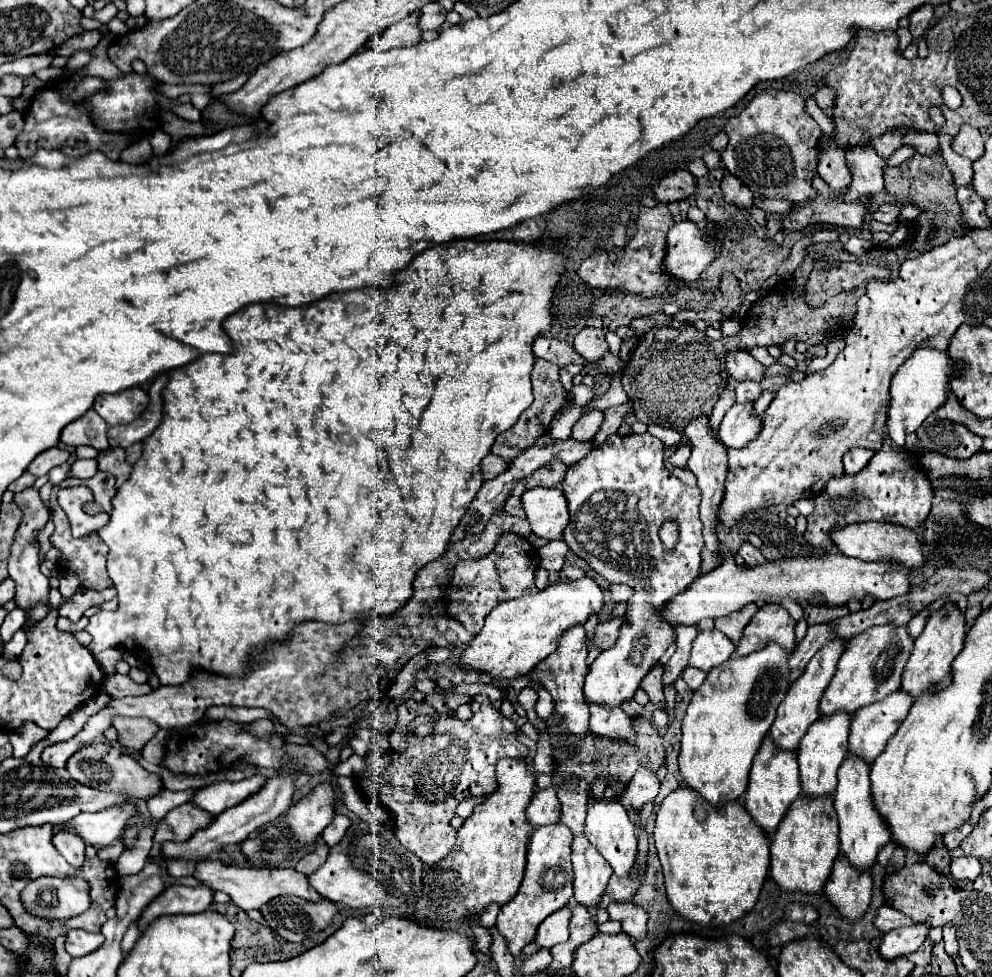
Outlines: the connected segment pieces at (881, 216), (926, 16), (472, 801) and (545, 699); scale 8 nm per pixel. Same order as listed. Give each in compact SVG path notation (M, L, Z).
M889 202L889 204L881 204L877 212L873 212L873 218L877 222L885 222L885 224L891 224L899 218L899 212L903 208L903 202Z
M925 4L921 8L917 8L911 16L909 16L909 32L913 34L913 38L921 38L925 34L925 30L929 28L933 20L933 6Z
M469 798L469 800L463 800L459 806L457 806L457 816L461 816L461 818L467 818L471 812L473 812L473 808L477 806L477 804L481 804L483 802L483 798Z
M535 688L535 690L539 694L539 700L537 700L535 710L537 710L537 716L541 720L545 720L553 712L553 698L549 696L549 692L545 692L545 688Z

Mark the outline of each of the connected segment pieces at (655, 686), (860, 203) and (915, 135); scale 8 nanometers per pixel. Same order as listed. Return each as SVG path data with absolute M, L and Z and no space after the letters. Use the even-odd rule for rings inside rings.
M655 664L655 666L649 670L649 674L641 680L641 684L639 684L639 688L647 692L649 700L651 700L657 708L665 708L661 676L663 676L663 666L661 666L661 664Z
M819 176L813 178L813 188L817 192L817 196L813 196L813 200L805 200L805 204L793 204L791 210L781 218L781 230L785 234L789 232L801 232L803 228L811 226L811 224L829 224L829 226L843 226L843 228L861 228L867 222L867 214L869 214L869 202L871 202L871 194L863 194L853 202L845 202L843 196L847 192L847 188L843 190L833 190L827 186L827 182Z
M907 132L903 136L903 144L915 148L915 152L921 156L933 156L939 152L937 134L933 132Z

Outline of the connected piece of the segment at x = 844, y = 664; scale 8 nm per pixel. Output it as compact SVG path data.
M871 626L865 632L853 636L849 648L839 658L837 672L821 698L821 714L833 714L837 710L847 710L849 714L853 714L855 710L869 706L877 700L883 700L885 696L895 692L901 686L901 674L911 656L911 650L913 638L909 636L905 626Z

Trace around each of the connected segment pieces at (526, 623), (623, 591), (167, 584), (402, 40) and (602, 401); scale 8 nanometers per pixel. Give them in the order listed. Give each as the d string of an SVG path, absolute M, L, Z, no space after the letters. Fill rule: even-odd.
M591 576L581 580L557 582L549 588L521 596L517 600L501 602L485 618L485 626L471 642L465 644L455 664L463 670L485 672L493 678L517 678L531 672L541 660L555 652L561 634L577 624L585 624L593 612L601 612L603 592Z
M611 584L609 592L611 592L611 600L619 604L619 602L627 602L629 600L629 596L633 594L633 588L629 588L625 584Z
M557 236L545 238L545 240L541 240L541 244L525 244L525 242L509 242L509 240L489 240L489 242L487 240L481 240L481 242L477 242L477 240L451 240L451 242L445 242L441 246L433 246L429 250L417 254L411 260L411 264L405 266L405 270L399 270L399 272L393 274L393 282L387 288L367 286L367 288L351 290L351 292L333 292L331 296L325 296L323 300L317 300L315 304L305 304L305 306L297 306L297 308L275 306L271 302L257 302L257 304L249 304L249 306L237 310L235 314L227 316L223 320L223 330L231 338L231 344L233 344L231 354L201 354L193 362L169 372L169 382L165 384L165 388L161 392L161 396L163 396L163 420L157 426L157 430L153 430L153 434L143 440L143 454L133 464L133 470L131 470L129 478L123 482L119 494L115 494L115 498L113 498L113 512L109 514L109 524L105 524L105 528L101 528L101 532L99 532L99 538L109 546L107 572L109 572L109 578L113 580L115 590L117 590L119 608L117 608L117 612L99 610L95 616L89 618L87 632L93 636L91 644L87 646L89 652L96 656L105 648L121 646L127 652L141 654L151 664L153 672L159 676L161 685L179 685L187 681L193 664L199 664L205 670L217 672L217 674L239 674L241 670L247 668L245 666L245 652L249 652L249 650L245 650L245 648L257 646L263 640L271 640L271 638L283 640L293 630L293 626L301 620L313 618L313 620L323 620L323 622L343 622L343 620L353 620L353 618L389 616L395 610L399 610L401 606L405 606L409 602L411 594L413 594L413 580L415 580L417 570L423 568L425 564L437 560L439 556L443 556L443 552L449 546L449 536L457 528L459 520L467 512L467 506L471 504L471 500L475 498L479 488L483 486L481 460L489 454L489 448L493 446L493 440L497 438L497 434L511 428L517 422L517 418L521 416L521 412L527 410L533 402L531 378L529 378L533 362L535 362L535 356L533 356L533 350L531 350L533 340L549 330L545 336L559 338L567 344L573 344L575 334L581 328L585 328L589 310L587 312L559 312L559 308L557 308L557 312L553 312L553 294L555 294L559 276L565 270L565 262L567 262L565 254L555 252L557 242L561 242L561 238L557 238Z
M411 12L409 18L397 22L395 26L389 26L381 38L377 36L375 40L371 40L365 48L375 48L377 44L381 44L381 50L391 50L391 48L403 48L403 46L413 46L421 42L421 30L417 26L419 20L419 12Z
M621 372L621 374L615 374L615 380L611 380L609 392L607 392L605 396L601 396L599 400L595 400L595 408L597 408L597 410L605 410L605 408L609 408L609 406L619 406L619 404L629 402L627 394L625 394L623 388L621 388L621 376L623 376L623 372Z

